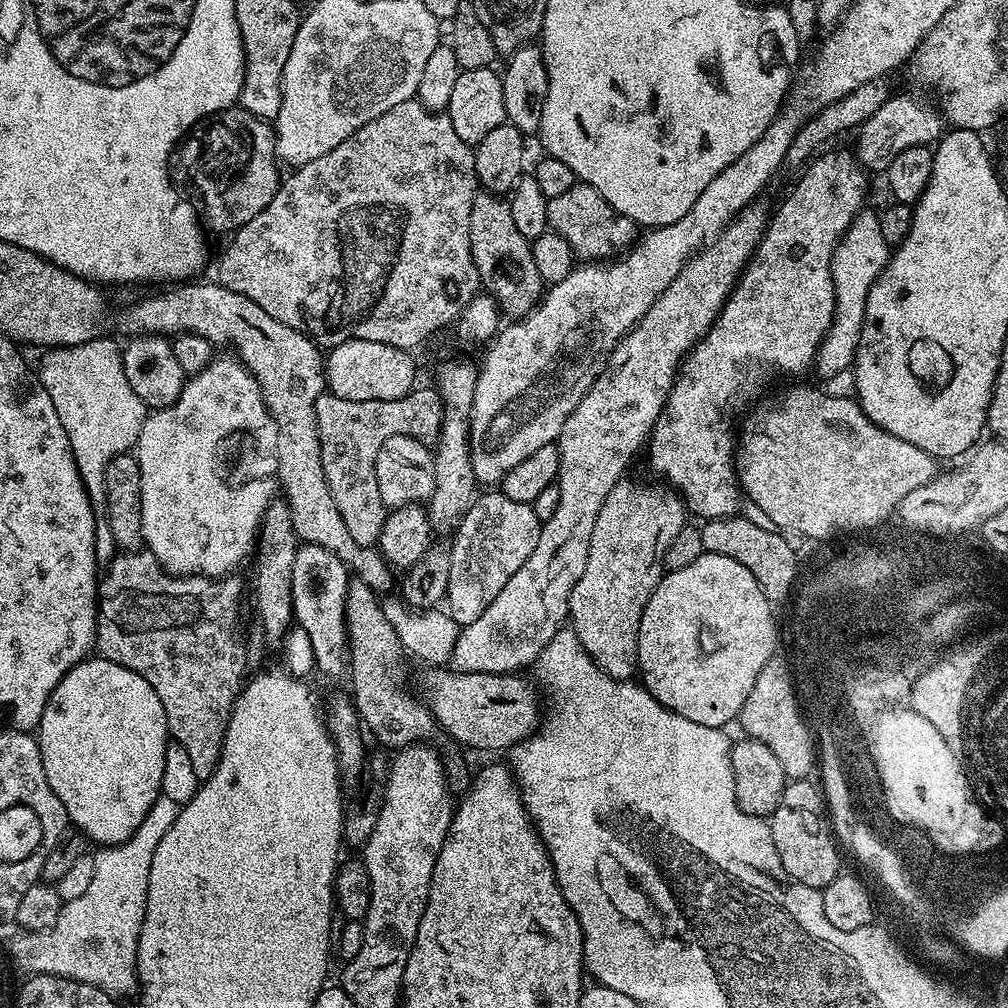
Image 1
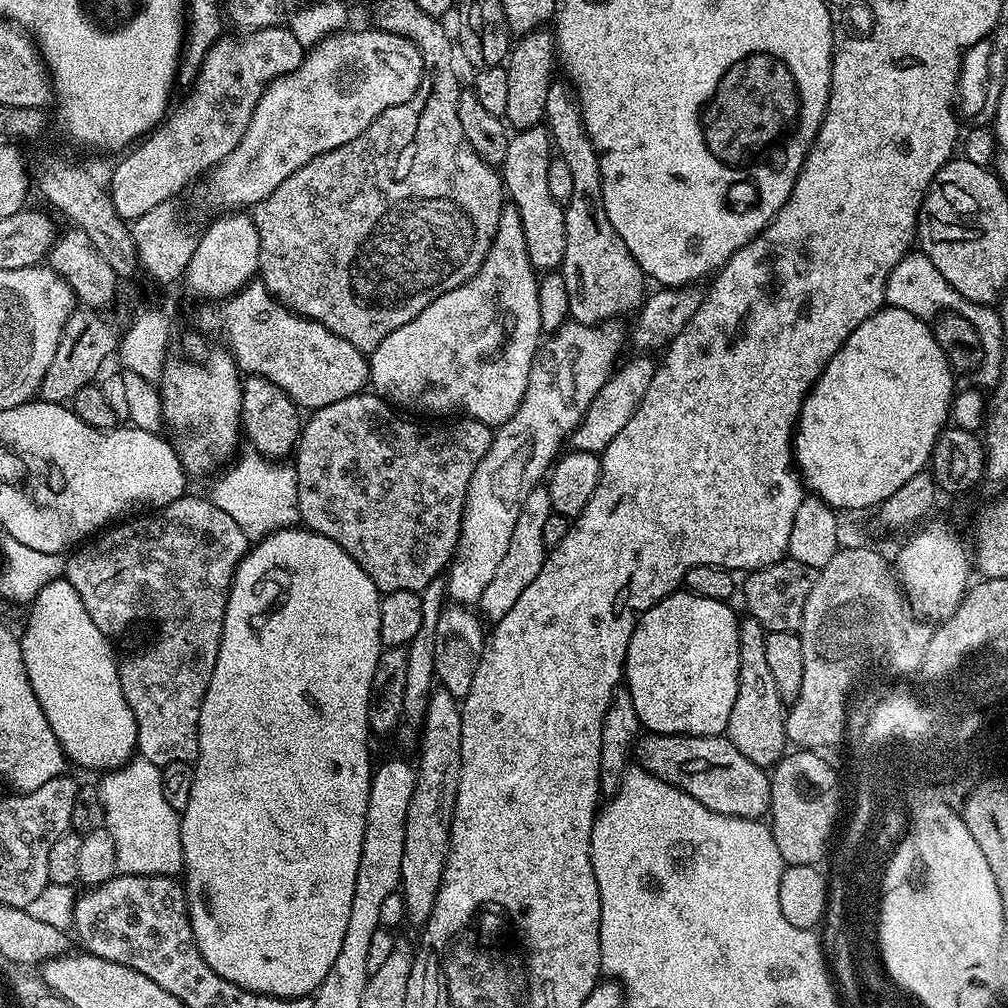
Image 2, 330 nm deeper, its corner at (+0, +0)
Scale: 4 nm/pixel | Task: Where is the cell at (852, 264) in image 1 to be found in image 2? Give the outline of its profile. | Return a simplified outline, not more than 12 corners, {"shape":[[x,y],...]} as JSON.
{"shape":[[922,251],[886,282],[887,307],[931,321],[960,312],[982,338],[979,375],[999,377],[997,309],[961,297]]}

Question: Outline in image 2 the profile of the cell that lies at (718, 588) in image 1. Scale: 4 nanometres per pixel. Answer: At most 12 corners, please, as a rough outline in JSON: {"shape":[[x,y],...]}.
{"shape":[[731,603],[641,612],[623,679],[641,725],[719,736],[738,694]]}

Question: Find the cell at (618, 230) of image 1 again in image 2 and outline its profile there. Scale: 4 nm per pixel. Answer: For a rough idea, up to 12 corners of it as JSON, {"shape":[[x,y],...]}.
{"shape":[[547,127],[521,128],[502,165],[526,254],[544,274],[566,254],[564,205],[546,179]]}

